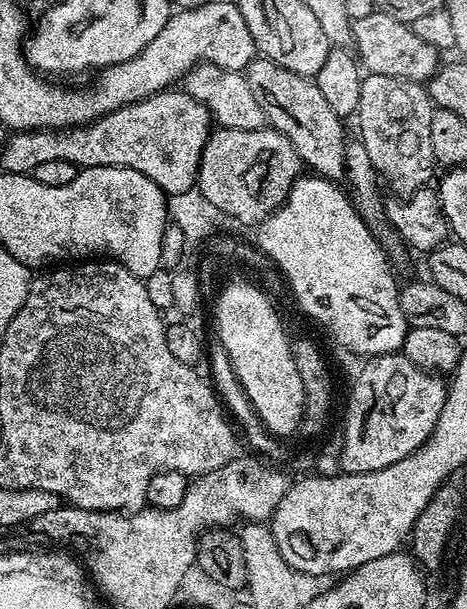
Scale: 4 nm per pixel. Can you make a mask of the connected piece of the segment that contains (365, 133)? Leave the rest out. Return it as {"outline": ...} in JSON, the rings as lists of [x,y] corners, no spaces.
{"outline":[[[381,74],[364,76],[362,94],[358,94],[354,113],[354,121],[360,127],[358,143],[366,146],[377,177],[384,184],[388,183],[397,197],[407,198],[431,181],[428,179],[434,169],[430,150],[430,114],[433,107],[423,83]]]}

